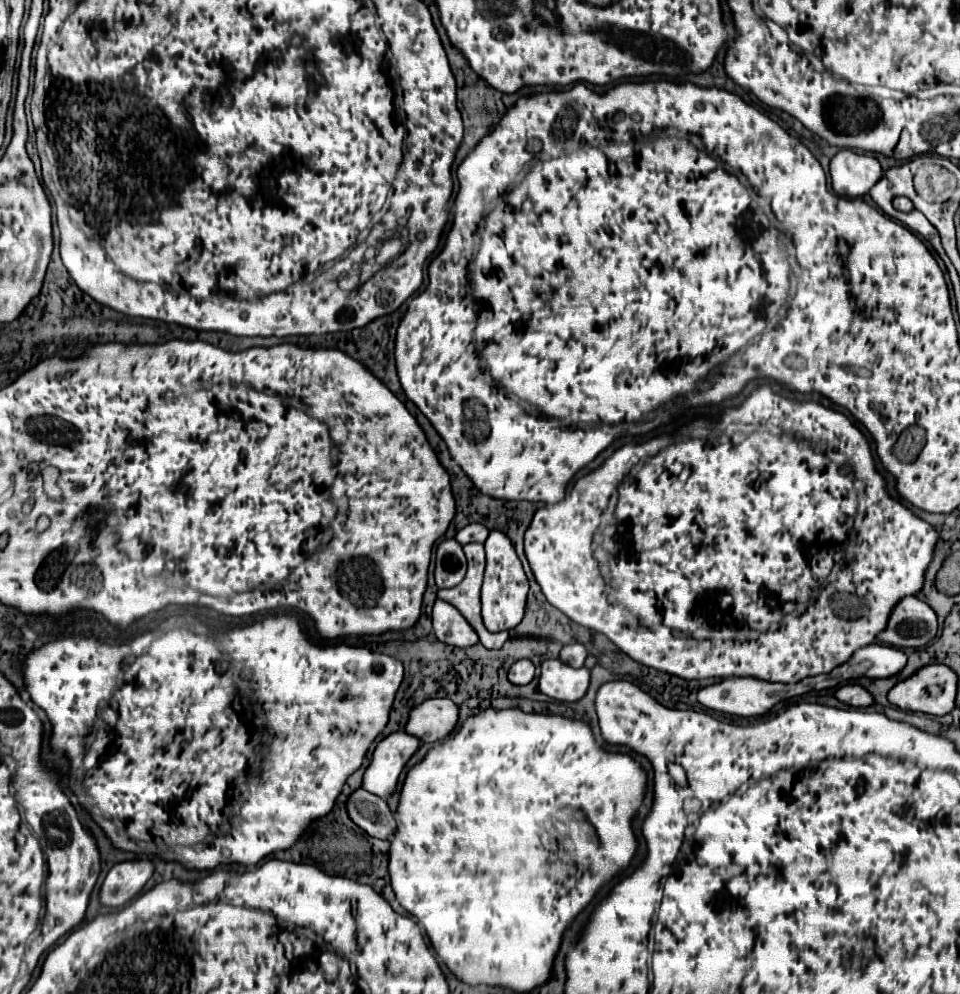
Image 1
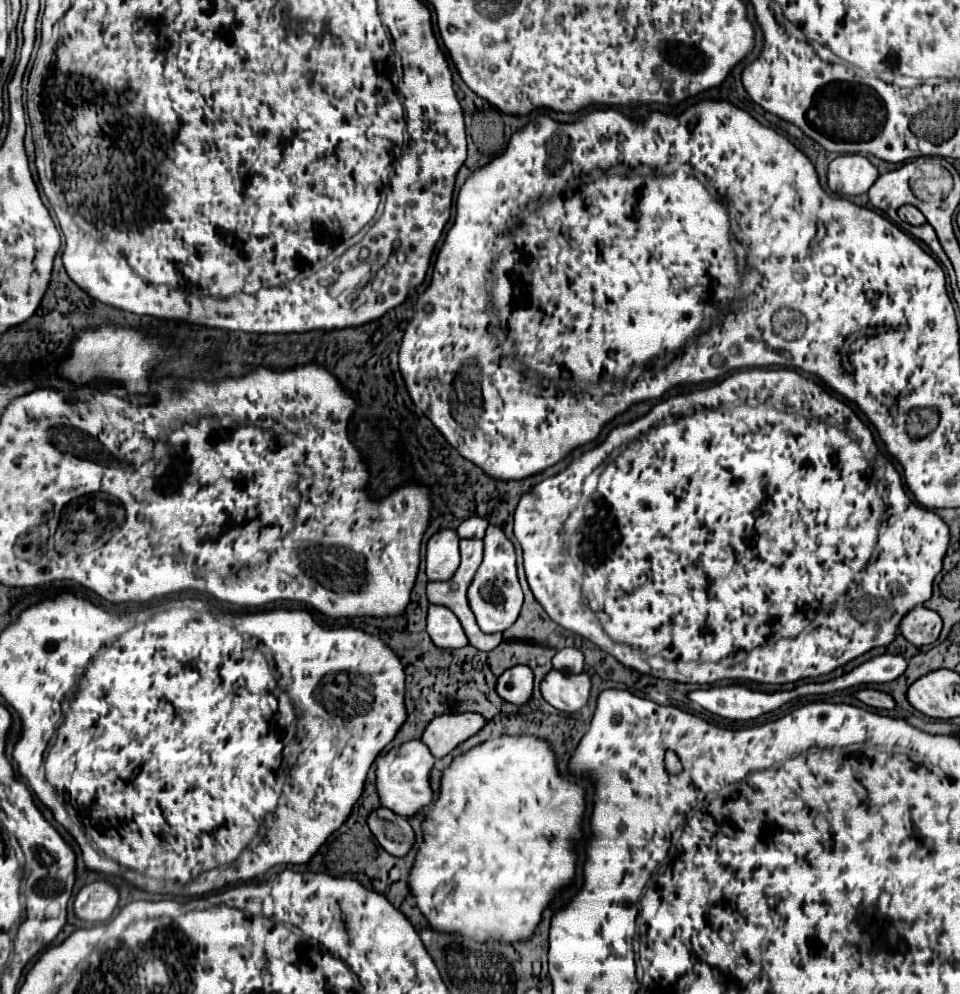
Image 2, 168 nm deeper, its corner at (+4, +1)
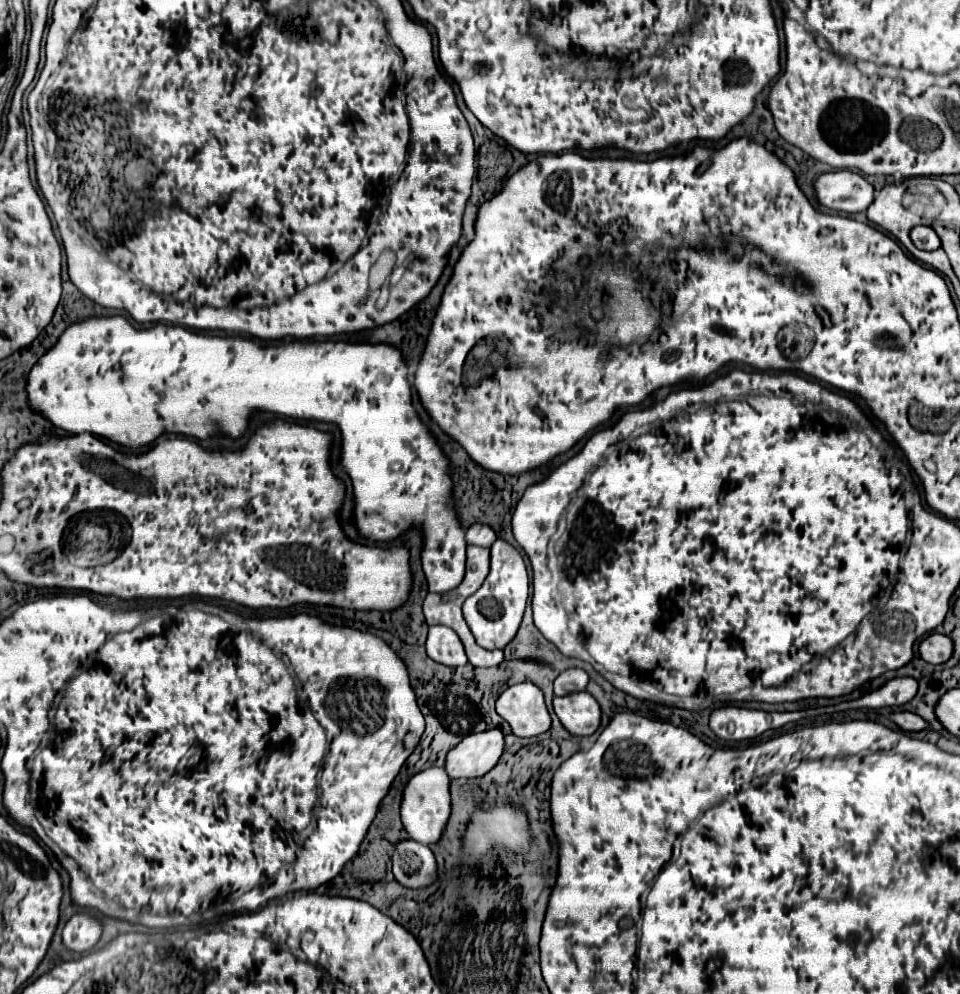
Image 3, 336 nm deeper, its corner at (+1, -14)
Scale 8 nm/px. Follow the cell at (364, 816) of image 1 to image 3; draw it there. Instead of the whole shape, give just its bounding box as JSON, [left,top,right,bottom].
[391,840,437,888]

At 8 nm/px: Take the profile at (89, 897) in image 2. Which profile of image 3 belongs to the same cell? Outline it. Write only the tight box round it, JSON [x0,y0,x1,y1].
[63,912,103,952]

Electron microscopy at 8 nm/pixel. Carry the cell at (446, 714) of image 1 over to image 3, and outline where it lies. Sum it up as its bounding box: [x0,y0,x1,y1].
[445,730,503,778]

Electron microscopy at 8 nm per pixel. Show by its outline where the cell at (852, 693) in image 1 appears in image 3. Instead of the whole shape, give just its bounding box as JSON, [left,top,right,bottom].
[891,712,927,732]

